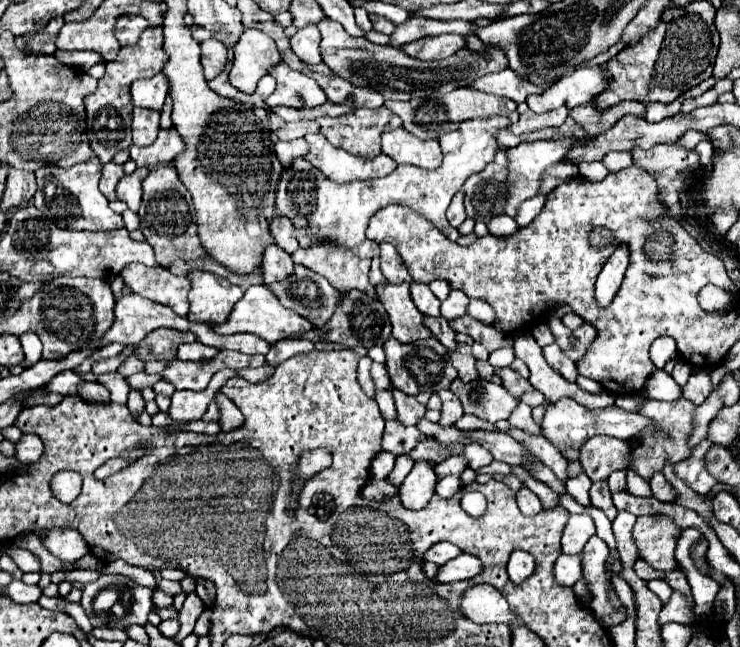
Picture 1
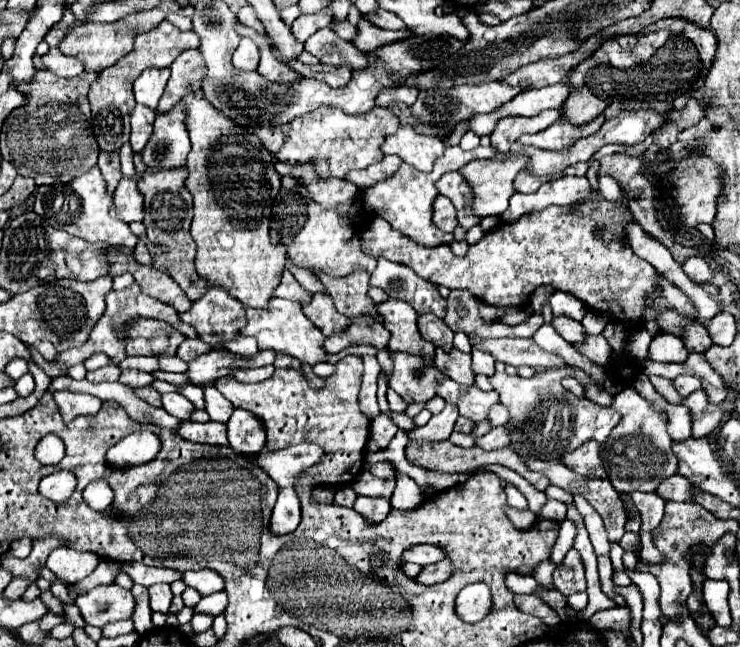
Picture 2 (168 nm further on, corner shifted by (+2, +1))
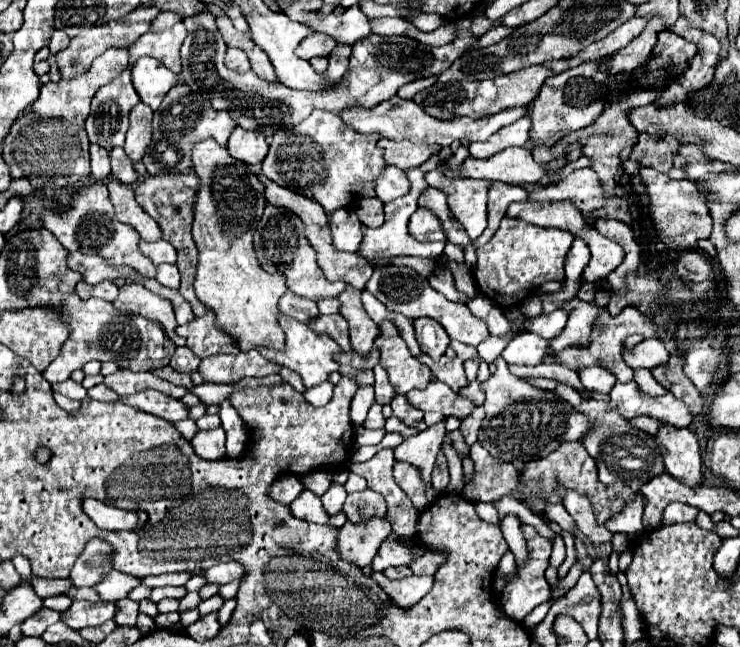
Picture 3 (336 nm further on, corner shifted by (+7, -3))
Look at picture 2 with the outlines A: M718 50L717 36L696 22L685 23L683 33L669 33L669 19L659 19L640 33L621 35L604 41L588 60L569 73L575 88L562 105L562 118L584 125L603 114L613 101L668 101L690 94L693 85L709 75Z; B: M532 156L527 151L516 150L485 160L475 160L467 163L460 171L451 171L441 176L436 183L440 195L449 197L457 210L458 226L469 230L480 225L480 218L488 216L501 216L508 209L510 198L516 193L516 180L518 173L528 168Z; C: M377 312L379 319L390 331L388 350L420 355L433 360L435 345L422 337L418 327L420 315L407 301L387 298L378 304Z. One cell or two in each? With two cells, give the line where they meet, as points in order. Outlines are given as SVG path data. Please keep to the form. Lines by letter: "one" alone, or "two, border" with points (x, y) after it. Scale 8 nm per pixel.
A: one
B: two, border (460, 171), (472, 189), (473, 200), (471, 208), (480, 217)
C: one

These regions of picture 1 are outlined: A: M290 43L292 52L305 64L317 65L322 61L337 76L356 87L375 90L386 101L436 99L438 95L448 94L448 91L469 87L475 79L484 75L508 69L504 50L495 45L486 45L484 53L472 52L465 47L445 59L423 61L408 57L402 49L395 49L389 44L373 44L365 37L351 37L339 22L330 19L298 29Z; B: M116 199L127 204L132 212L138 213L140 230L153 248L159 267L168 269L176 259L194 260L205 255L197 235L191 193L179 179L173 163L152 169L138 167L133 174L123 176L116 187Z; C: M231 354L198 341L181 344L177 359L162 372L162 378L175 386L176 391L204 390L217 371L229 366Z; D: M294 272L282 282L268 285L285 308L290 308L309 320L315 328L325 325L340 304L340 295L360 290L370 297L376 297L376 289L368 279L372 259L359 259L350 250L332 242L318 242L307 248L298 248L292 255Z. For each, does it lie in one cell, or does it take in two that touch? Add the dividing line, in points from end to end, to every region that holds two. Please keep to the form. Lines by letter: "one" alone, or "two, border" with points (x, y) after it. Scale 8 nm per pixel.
A: two, border (317, 23), (316, 26), (320, 35), (319, 52), (322, 60)
B: two, border (150, 169), (141, 183), (141, 201), (138, 212)
C: two, border (220, 351), (213, 357), (205, 360), (177, 359)
D: two, border (295, 265), (300, 264), (322, 275), (340, 294)

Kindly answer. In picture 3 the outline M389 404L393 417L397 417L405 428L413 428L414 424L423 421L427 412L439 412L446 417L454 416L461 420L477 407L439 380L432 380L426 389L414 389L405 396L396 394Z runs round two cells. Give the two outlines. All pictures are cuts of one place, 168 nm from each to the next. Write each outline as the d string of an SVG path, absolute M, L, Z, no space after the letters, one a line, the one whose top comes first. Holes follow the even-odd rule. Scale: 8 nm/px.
M432 380L426 389L414 389L405 396L408 404L420 409L424 414L439 412L446 417L454 416L460 420L468 417L468 414L477 407L472 401L461 397L458 392L452 391L448 385L439 380Z
M396 394L396 397L389 404L393 411L393 417L397 417L397 420L405 425L405 428L413 428L414 424L424 419L423 411L408 404L408 400L404 395Z

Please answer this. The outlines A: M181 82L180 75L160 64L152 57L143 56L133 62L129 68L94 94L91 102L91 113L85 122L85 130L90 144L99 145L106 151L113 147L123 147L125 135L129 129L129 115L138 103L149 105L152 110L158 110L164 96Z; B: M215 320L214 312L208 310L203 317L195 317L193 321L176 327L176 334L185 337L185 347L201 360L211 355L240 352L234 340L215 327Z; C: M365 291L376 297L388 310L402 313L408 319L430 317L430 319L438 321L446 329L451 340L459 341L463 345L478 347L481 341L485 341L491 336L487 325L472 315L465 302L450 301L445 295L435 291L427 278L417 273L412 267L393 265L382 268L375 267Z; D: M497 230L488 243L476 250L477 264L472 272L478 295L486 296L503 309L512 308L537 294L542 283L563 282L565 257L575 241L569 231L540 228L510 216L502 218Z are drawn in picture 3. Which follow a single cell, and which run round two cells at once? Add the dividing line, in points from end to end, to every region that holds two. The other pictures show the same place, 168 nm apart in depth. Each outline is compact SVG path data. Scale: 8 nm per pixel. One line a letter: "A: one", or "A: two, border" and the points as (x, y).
A: two, border (130, 67), (131, 82), (141, 101)
B: one
C: one
D: one

